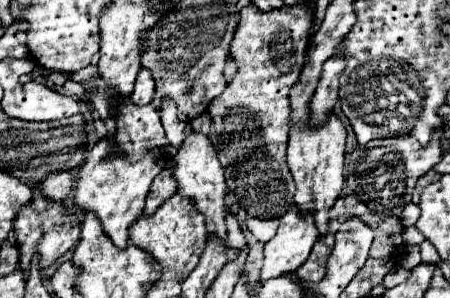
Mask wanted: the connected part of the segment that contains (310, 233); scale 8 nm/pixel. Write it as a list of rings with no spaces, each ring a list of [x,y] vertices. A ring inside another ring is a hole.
[[[291,206],[291,210],[281,216],[277,234],[265,244],[265,260],[259,280],[265,282],[283,272],[297,270],[307,260],[317,238],[319,230],[313,222],[313,214],[303,214],[297,206]]]

